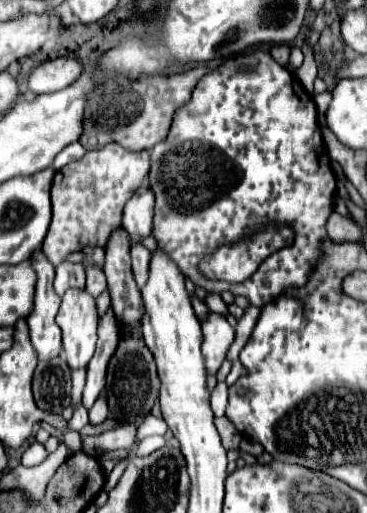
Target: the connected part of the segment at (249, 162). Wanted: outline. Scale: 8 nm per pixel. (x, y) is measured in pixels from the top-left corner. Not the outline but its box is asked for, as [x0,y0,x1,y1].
[149,50,337,308]

